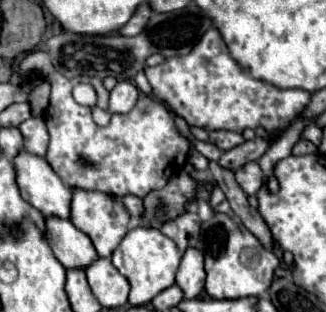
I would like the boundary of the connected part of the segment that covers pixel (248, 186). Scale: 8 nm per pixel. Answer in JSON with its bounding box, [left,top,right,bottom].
[235,163,263,195]

